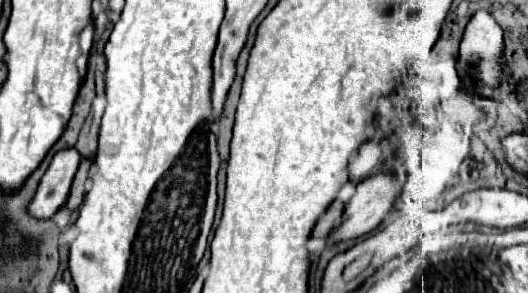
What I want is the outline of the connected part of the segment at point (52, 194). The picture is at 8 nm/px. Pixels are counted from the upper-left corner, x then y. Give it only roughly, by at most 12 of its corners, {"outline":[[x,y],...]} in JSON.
{"outline":[[76,149],[58,151],[30,203],[50,219],[68,199],[80,165]]}

